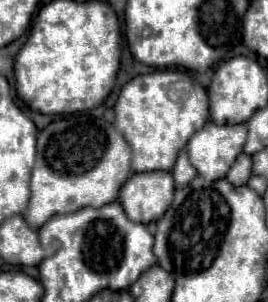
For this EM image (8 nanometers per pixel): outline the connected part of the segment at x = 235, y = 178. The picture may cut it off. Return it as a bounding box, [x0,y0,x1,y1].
[227,153,251,185]

